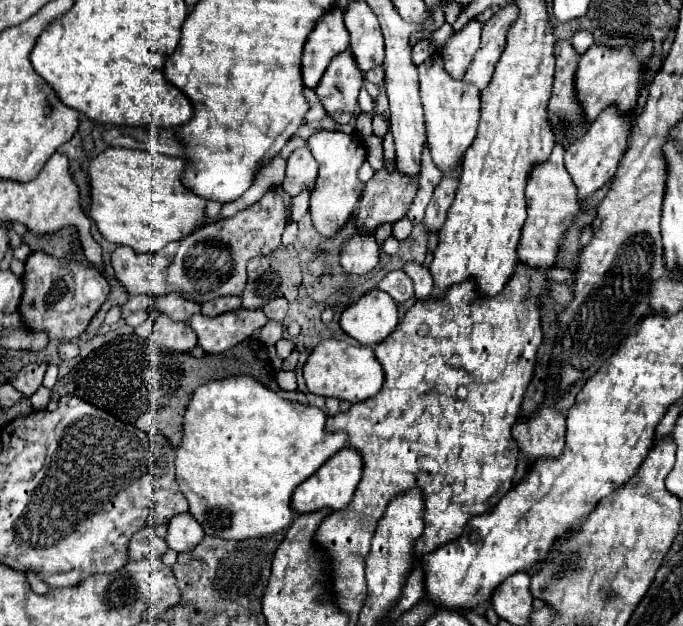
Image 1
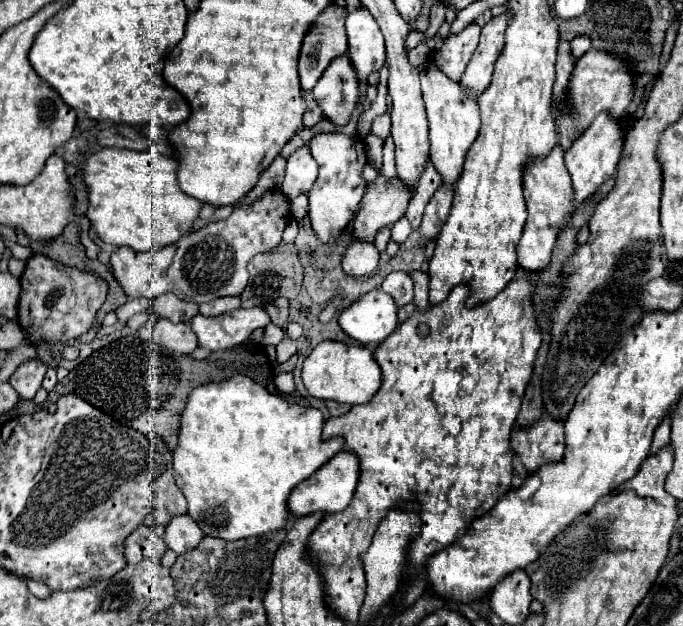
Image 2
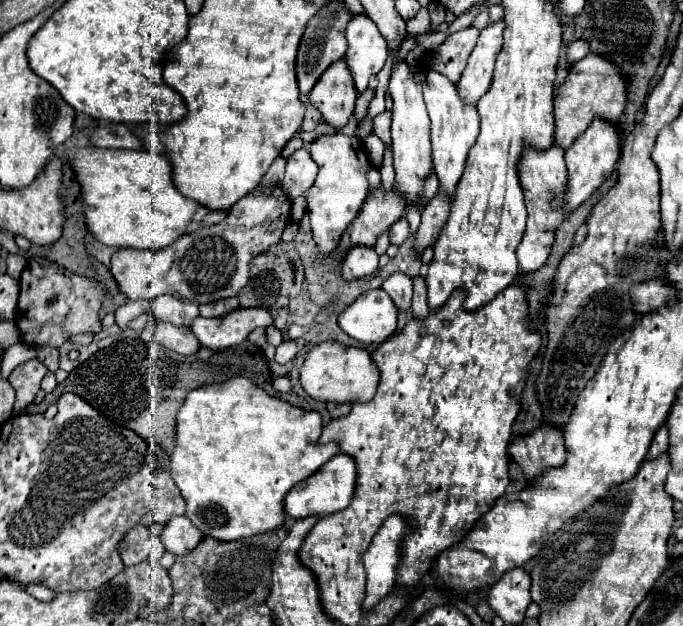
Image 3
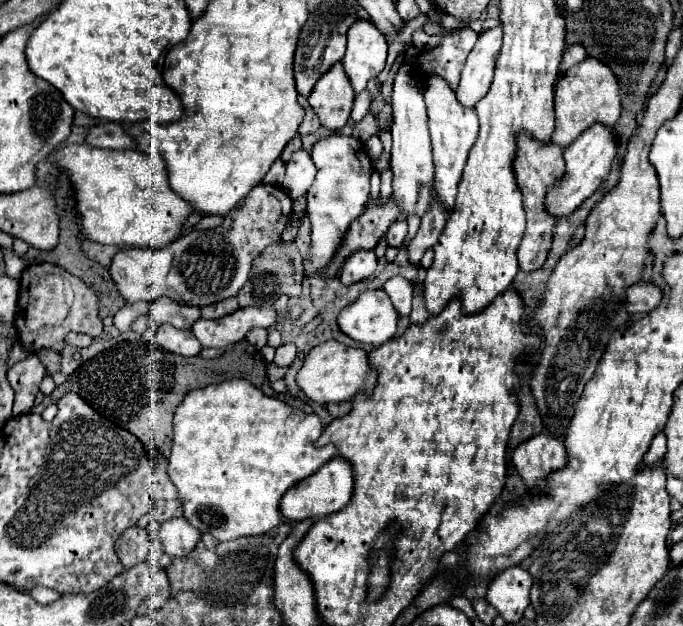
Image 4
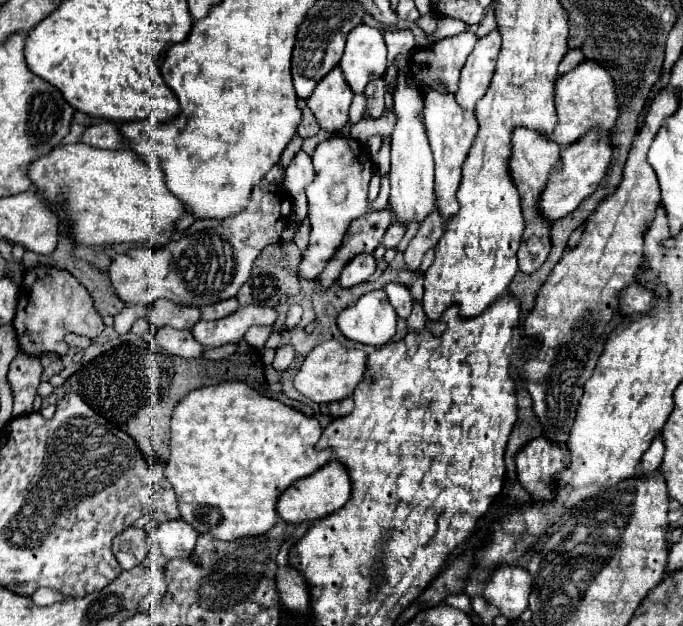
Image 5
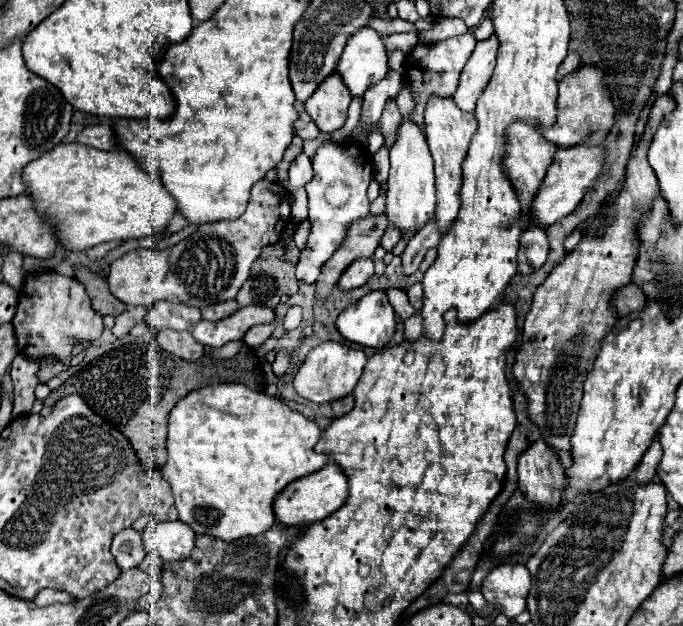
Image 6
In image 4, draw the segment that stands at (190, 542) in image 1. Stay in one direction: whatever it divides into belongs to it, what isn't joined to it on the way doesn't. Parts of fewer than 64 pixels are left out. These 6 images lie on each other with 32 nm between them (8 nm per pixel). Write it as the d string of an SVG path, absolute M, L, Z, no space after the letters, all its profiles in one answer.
M172 518L160 524L158 534L154 536L154 540L160 542L164 554L172 558L188 556L194 550L198 538L200 532L196 532L196 528L192 528L192 524L188 524L188 520L184 518Z

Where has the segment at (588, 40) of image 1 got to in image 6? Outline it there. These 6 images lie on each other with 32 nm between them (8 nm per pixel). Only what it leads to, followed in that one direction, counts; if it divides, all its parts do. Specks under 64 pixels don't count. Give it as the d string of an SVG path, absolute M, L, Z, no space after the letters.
M568 54L566 56L566 60L560 64L560 68L558 68L558 78L562 78L562 76L568 76L570 72L574 72L578 68L578 56L576 54Z

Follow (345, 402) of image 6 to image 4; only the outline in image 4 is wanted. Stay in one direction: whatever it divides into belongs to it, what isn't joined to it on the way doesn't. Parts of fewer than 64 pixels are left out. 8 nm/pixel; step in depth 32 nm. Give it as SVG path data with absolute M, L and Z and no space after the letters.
M346 400L346 402L340 402L340 404L328 404L326 408L328 408L332 418L338 418L338 416L346 416L352 410L352 402Z

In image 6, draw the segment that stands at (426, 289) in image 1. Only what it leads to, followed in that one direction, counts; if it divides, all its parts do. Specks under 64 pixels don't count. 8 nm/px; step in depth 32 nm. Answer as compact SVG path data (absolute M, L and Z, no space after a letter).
M414 314L404 322L404 340L418 340L422 336L422 316Z

